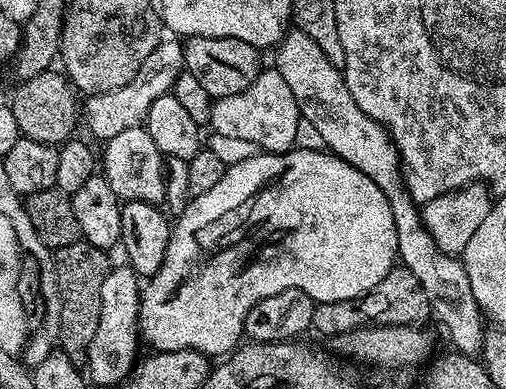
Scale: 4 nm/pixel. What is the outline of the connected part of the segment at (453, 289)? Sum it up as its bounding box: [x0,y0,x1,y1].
[274,29,485,356]

